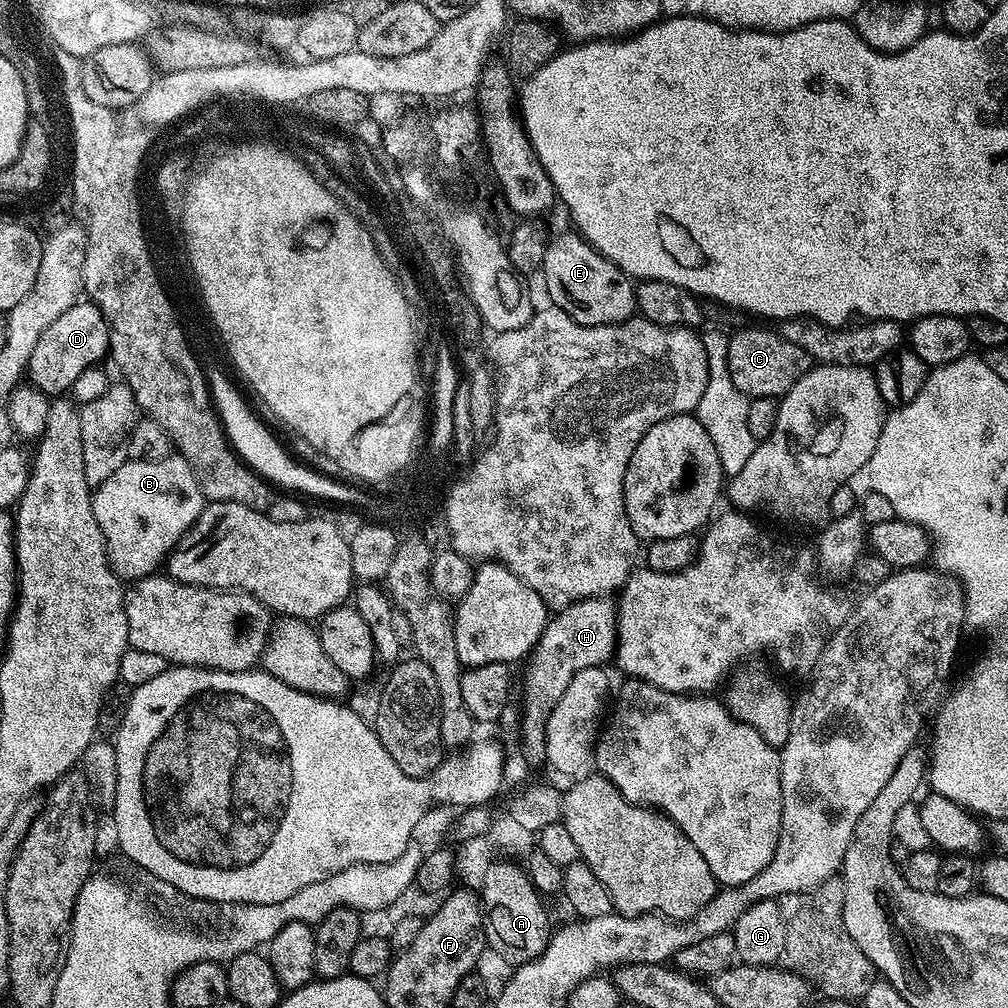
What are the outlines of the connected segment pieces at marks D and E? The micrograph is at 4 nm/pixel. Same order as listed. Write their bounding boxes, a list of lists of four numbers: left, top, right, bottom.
[[26,302,108,398],[542,234,637,326]]

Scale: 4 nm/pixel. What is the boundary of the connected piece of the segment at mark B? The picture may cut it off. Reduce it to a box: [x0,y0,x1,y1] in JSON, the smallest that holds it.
[91,454,206,582]

